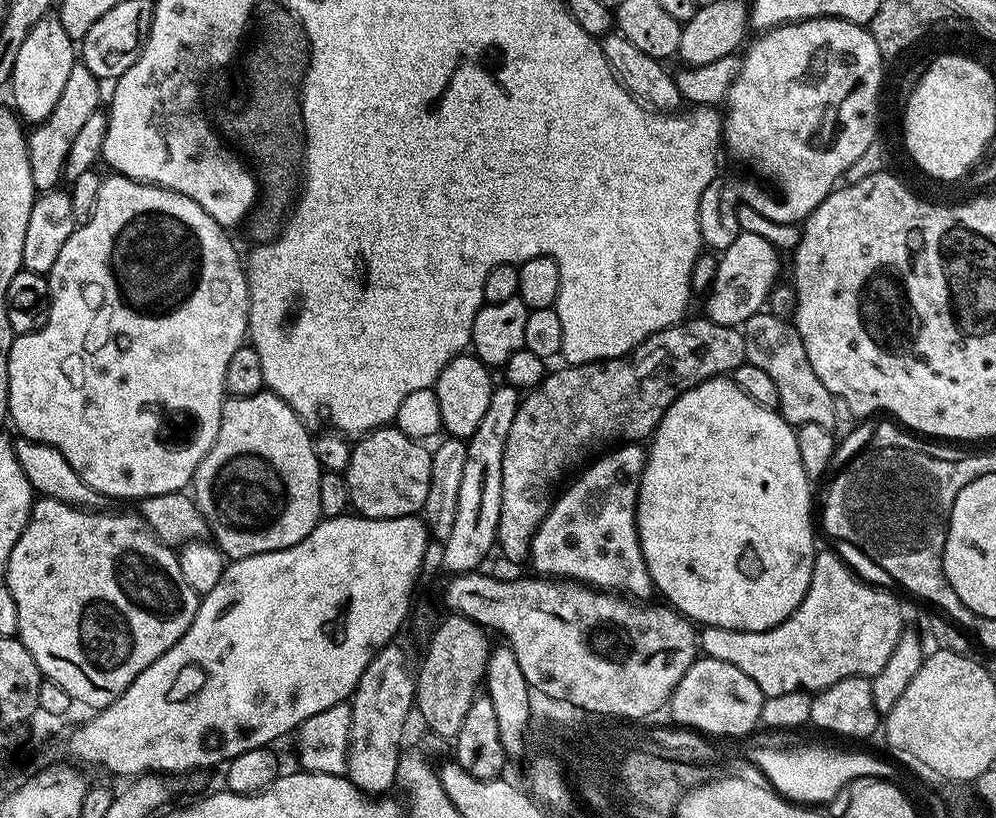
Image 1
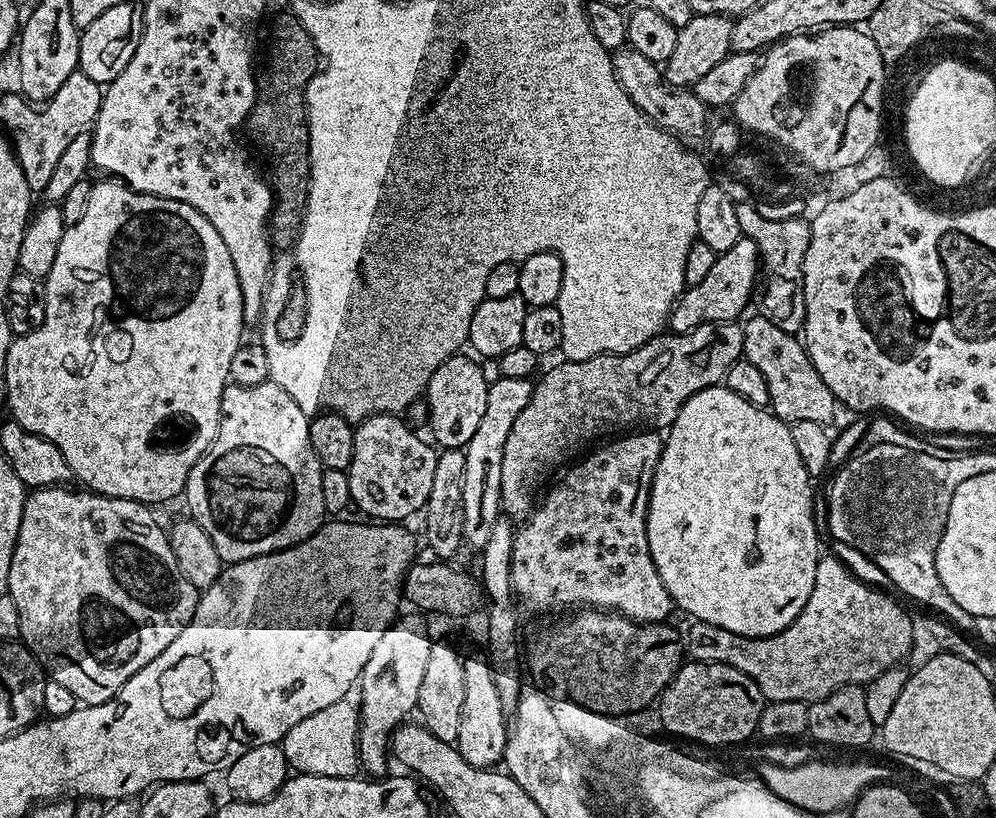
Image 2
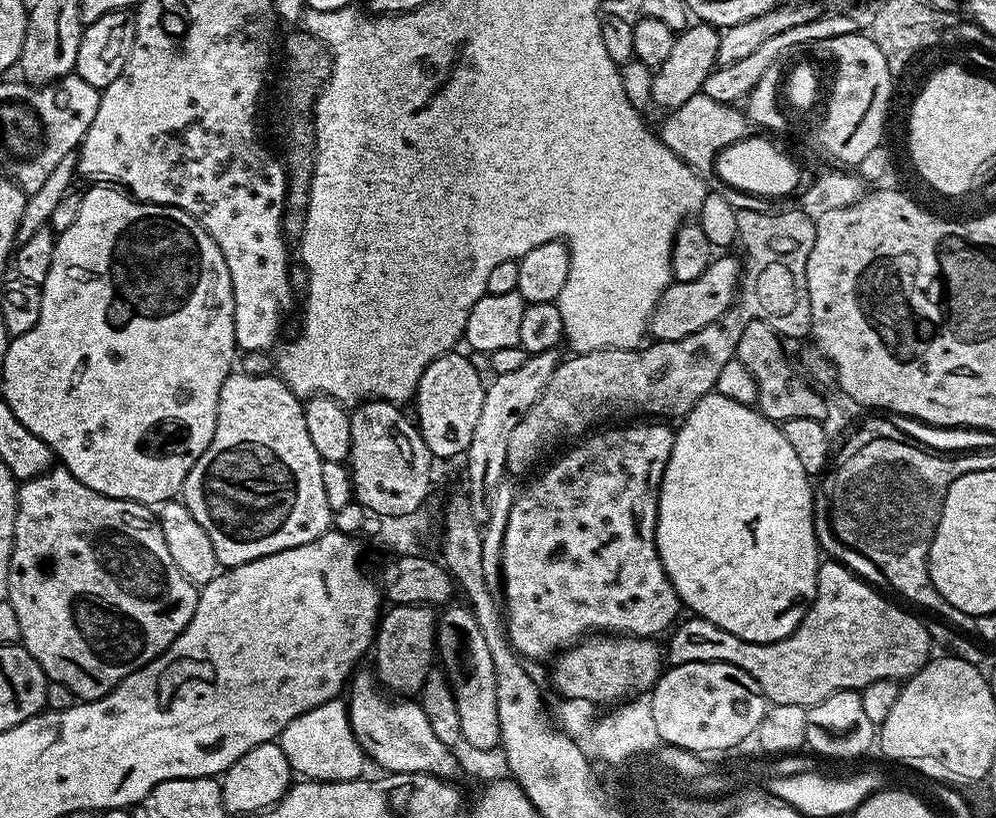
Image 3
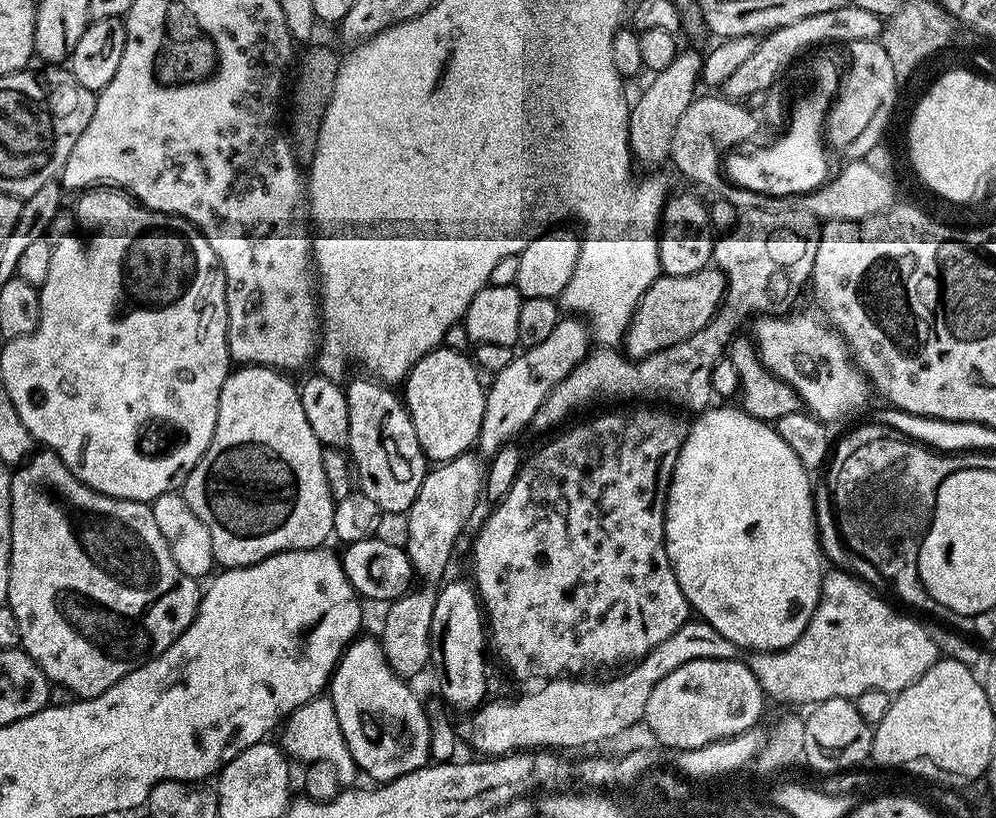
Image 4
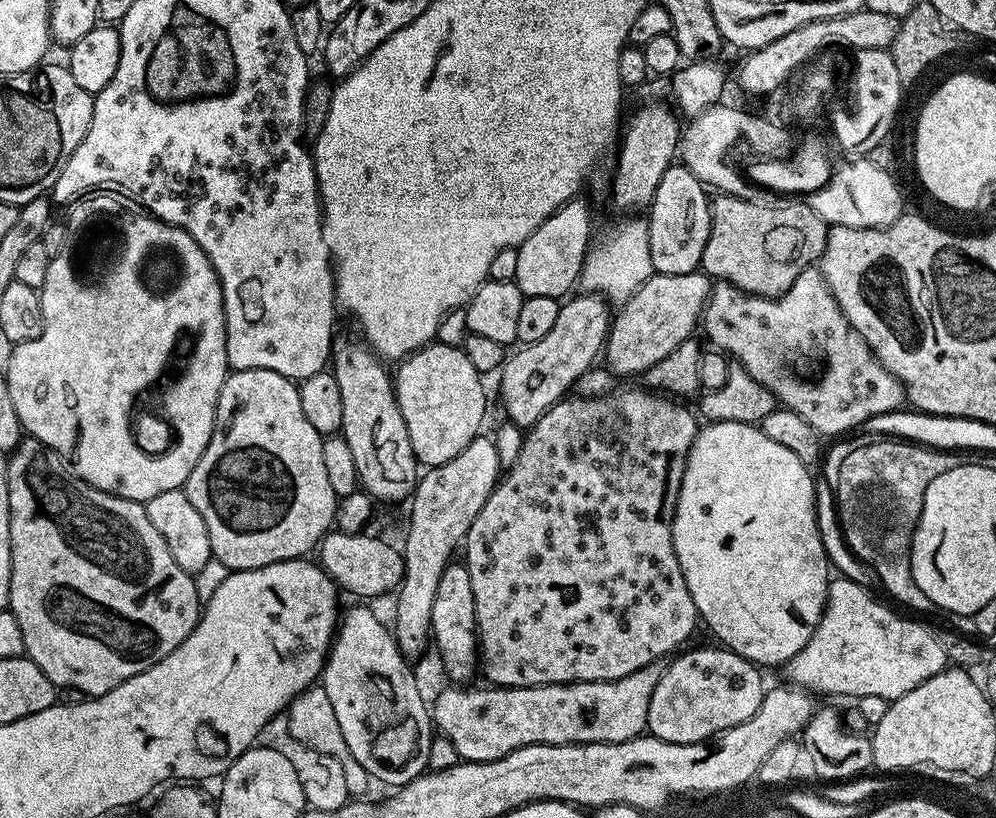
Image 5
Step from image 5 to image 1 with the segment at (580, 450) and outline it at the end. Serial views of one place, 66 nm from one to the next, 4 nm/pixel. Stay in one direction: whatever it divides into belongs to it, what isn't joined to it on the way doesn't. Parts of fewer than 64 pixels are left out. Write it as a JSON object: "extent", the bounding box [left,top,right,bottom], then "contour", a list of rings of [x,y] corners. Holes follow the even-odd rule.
{"extent":[530,442,653,602],"contour":[[[625,442],[597,455],[557,495],[552,501],[552,509],[546,514],[546,518],[540,523],[532,539],[530,565],[532,564],[533,570],[536,571],[533,573],[537,577],[574,580],[577,584],[599,588],[602,592],[623,594],[640,602],[647,601],[647,596],[653,595],[652,575],[648,573],[646,558],[642,554],[640,545],[640,535],[636,529],[636,503],[645,459],[646,448],[643,443]]]}

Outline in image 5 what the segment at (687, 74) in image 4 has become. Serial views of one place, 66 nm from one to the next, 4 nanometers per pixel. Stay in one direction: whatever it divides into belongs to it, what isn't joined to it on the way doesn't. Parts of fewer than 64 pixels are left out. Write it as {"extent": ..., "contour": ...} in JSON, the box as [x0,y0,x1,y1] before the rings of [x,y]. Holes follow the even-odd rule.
{"extent":[612,103,682,214],"contour":[[[667,103],[665,104],[644,104],[629,120],[627,117],[626,127],[622,132],[622,139],[618,144],[620,153],[616,156],[616,173],[612,176],[612,204],[618,211],[624,212],[620,214],[643,213],[656,197],[658,182],[662,182],[662,174],[666,174],[666,170],[672,167],[677,159],[682,135],[682,124],[678,119],[677,113]]]}

